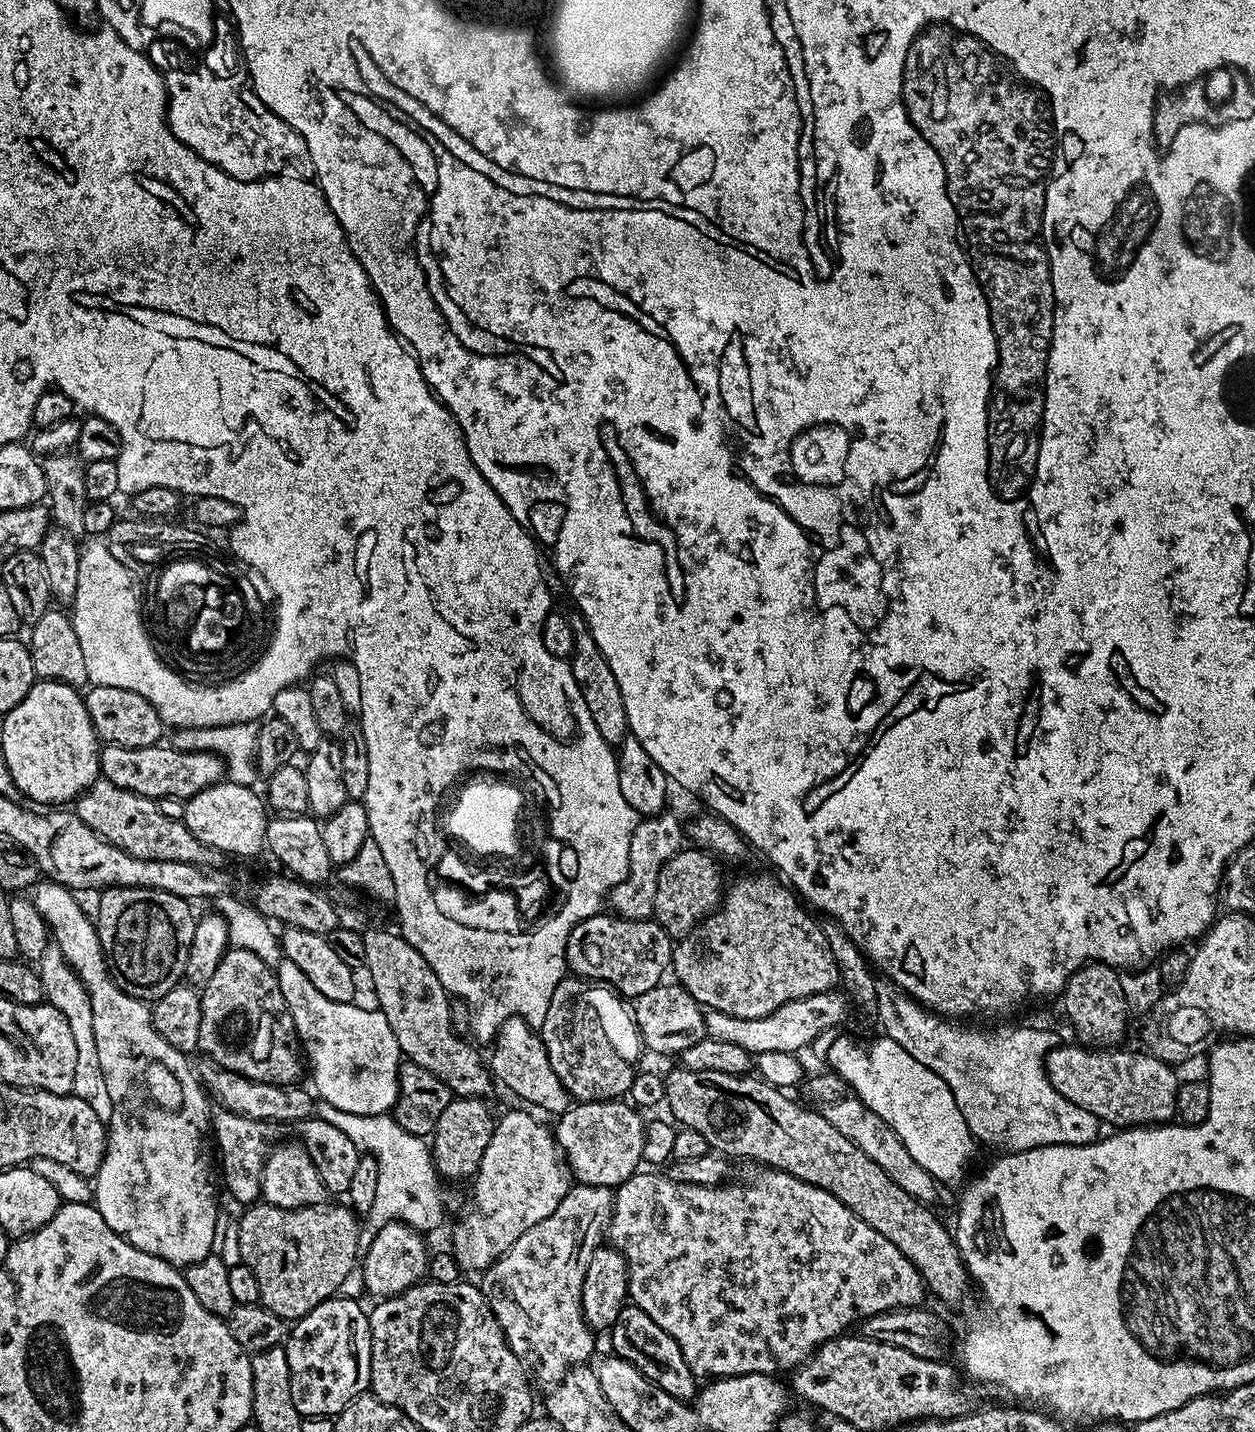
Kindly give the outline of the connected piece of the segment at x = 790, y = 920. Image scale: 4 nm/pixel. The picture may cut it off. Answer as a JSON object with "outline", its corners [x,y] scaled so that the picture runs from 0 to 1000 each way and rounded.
{"outline":[[[618,611],[615,612],[596,612],[594,615],[588,615],[583,621],[581,619],[576,624],[575,631],[573,632],[572,635],[557,643],[555,647],[546,654],[541,654],[540,659],[536,661],[535,678],[537,679],[537,682],[539,679],[539,682],[538,684],[562,705],[570,707],[578,707],[588,711],[607,711],[610,708],[620,705],[620,703],[623,703],[626,700],[635,698],[636,697],[642,697],[649,694],[662,693],[667,689],[669,677],[665,666],[662,666],[661,659],[659,657],[659,652],[657,652],[656,647],[653,645],[650,646],[649,641],[646,640],[648,638],[638,631],[634,623],[627,617],[622,616]]]}

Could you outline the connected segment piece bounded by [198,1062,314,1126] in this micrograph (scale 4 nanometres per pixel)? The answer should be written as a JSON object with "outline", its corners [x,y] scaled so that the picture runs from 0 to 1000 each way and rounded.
{"outline":[[[163,742],[163,744],[158,746],[158,751],[167,765],[171,768],[172,767],[179,776],[186,778],[193,778],[203,782],[215,782],[225,786],[225,785],[235,786],[238,783],[245,782],[250,777],[249,763],[239,760],[238,756],[213,757],[208,754],[190,751],[168,742]]]}

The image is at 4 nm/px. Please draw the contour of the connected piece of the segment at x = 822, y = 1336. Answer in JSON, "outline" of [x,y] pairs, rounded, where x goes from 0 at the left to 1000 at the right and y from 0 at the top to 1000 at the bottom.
{"outline":[[[606,817],[597,827],[578,825],[573,828],[563,827],[541,827],[533,824],[531,821],[522,821],[520,818],[508,818],[498,827],[490,830],[488,839],[488,851],[484,853],[483,866],[487,871],[497,877],[500,882],[500,905],[508,913],[515,915],[543,943],[547,954],[555,962],[576,962],[590,961],[598,958],[618,959],[618,955],[633,956],[641,952],[650,942],[660,936],[673,932],[676,927],[696,918],[709,916],[715,913],[728,913],[737,910],[738,897],[733,888],[700,859],[696,859],[684,848],[680,848],[669,837],[651,827],[643,827],[629,818]]]}

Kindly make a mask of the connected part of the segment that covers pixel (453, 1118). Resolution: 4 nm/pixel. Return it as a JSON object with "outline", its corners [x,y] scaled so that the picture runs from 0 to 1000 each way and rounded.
{"outline":[[[378,765],[362,767],[355,775],[349,780],[349,786],[343,794],[344,811],[348,819],[355,824],[370,824],[378,822],[382,818],[384,806],[387,806],[387,800],[390,800],[392,790],[395,788],[395,782],[388,774],[385,767]]]}

